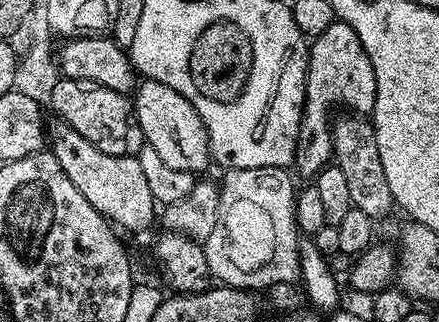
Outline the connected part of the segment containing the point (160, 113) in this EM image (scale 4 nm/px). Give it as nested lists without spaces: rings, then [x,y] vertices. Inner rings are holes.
[[[145,78],[137,84],[132,104],[145,144],[154,147],[165,164],[193,173],[200,173],[207,165],[209,167],[212,158],[207,129],[203,127],[201,114],[188,99],[158,80]]]

